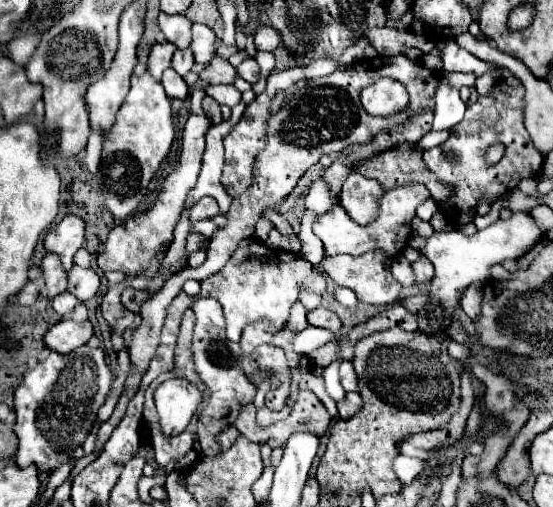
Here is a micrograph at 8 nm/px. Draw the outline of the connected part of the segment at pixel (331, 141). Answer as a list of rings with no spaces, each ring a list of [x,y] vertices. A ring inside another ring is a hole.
[[[395,56],[395,58],[371,58],[371,60],[359,60],[355,62],[355,68],[349,68],[345,72],[333,72],[329,76],[323,78],[315,78],[315,80],[307,80],[305,88],[301,88],[299,92],[295,92],[293,96],[289,96],[289,100],[283,104],[283,108],[275,114],[271,114],[269,118],[269,128],[267,128],[267,146],[265,150],[259,152],[257,160],[255,160],[255,180],[253,186],[233,198],[231,202],[231,210],[227,212],[227,226],[217,230],[211,238],[209,238],[209,252],[207,252],[207,260],[199,266],[199,268],[183,268],[181,272],[177,272],[169,282],[165,282],[163,290],[157,292],[153,296],[153,300],[147,300],[141,306],[141,326],[135,330],[133,334],[133,342],[131,342],[131,364],[133,364],[133,372],[127,378],[125,384],[125,396],[119,398],[111,418],[107,422],[101,424],[99,432],[97,432],[97,448],[103,448],[107,438],[111,436],[111,432],[115,430],[115,426],[121,422],[121,416],[125,416],[125,408],[127,402],[131,400],[131,396],[137,392],[137,384],[141,382],[143,372],[149,366],[149,360],[153,356],[153,352],[157,350],[159,344],[159,332],[163,328],[163,320],[167,314],[167,306],[171,304],[171,298],[175,294],[181,292],[181,286],[185,280],[193,278],[203,282],[205,278],[213,276],[213,272],[219,272],[227,260],[233,254],[233,248],[237,248],[237,244],[245,238],[251,238],[255,232],[255,224],[261,218],[263,210],[273,208],[277,202],[281,202],[297,184],[297,180],[323,156],[323,154],[333,154],[333,152],[341,152],[347,146],[353,144],[369,144],[373,140],[375,134],[379,132],[389,132],[395,130],[397,126],[401,126],[403,122],[407,122],[413,114],[419,114],[423,110],[433,110],[435,108],[435,90],[439,86],[439,72],[435,74],[429,68],[421,68],[419,64],[415,64],[413,60],[409,60],[407,56]],[[379,78],[393,78],[397,82],[401,82],[409,96],[411,102],[407,106],[405,112],[395,114],[391,118],[373,118],[369,116],[359,100],[359,92],[371,84],[375,84]]]

